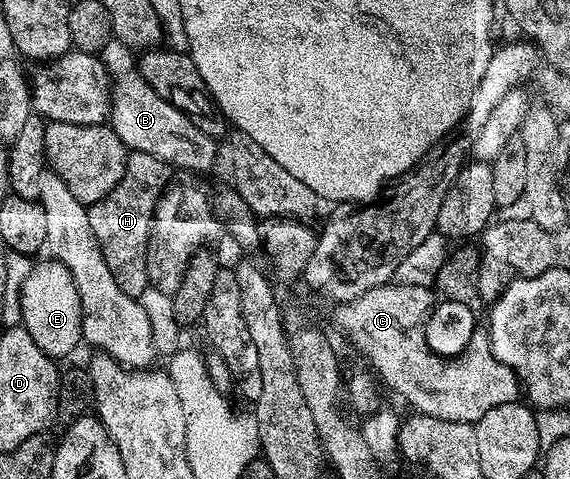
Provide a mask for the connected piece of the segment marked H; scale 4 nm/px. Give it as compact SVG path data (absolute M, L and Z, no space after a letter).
M129 151L126 169L122 173L122 181L102 197L102 201L88 207L90 229L94 229L94 237L102 249L102 257L109 267L118 289L126 293L126 297L134 300L141 298L143 291L149 290L146 277L146 249L152 228L154 209L158 205L160 195L170 182L169 164L158 157L141 151Z

